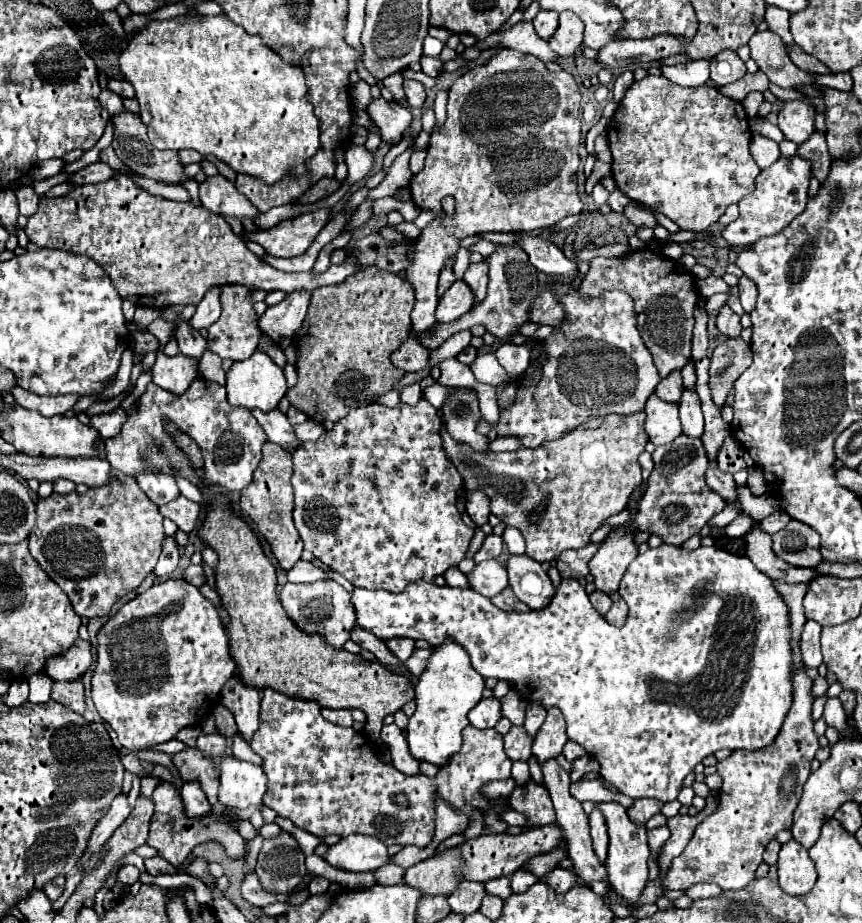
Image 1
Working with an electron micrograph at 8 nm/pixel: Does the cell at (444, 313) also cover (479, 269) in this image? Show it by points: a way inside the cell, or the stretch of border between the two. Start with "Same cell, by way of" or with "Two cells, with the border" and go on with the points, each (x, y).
Two cells, with the border (462, 279), (462, 281), (465, 282), (467, 286), (469, 286), (471, 292), (473, 292), (474, 305)

